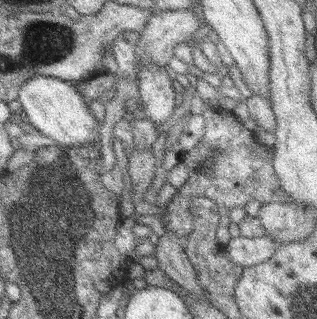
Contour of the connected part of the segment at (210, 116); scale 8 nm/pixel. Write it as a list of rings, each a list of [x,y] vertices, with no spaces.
[[[209,108],[203,112],[205,118],[205,134],[200,139],[194,148],[191,148],[185,153],[181,154],[180,162],[184,163],[190,171],[190,178],[186,181],[184,186],[181,186],[177,193],[173,196],[171,201],[167,204],[168,208],[165,211],[165,220],[162,222],[163,227],[170,232],[174,232],[176,237],[183,241],[193,228],[193,217],[190,212],[190,205],[195,196],[206,197],[212,199],[219,209],[220,230],[217,233],[218,244],[222,246],[228,245],[231,240],[231,235],[228,231],[230,225],[229,214],[233,208],[243,208],[251,200],[261,203],[268,202],[283,202],[287,198],[284,196],[283,190],[280,188],[277,176],[273,169],[273,147],[269,147],[259,143],[255,138],[254,132],[245,128],[244,125],[235,115],[222,108]]]

